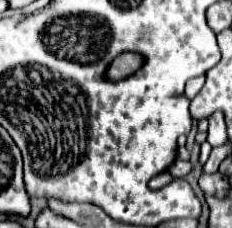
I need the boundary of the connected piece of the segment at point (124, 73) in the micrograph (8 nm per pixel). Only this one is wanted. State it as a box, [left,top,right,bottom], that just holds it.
[105,52,145,82]

